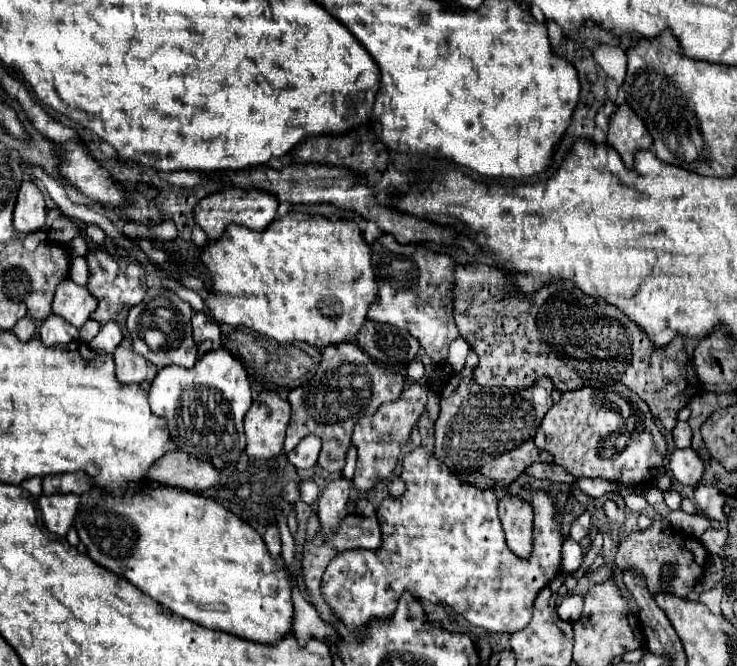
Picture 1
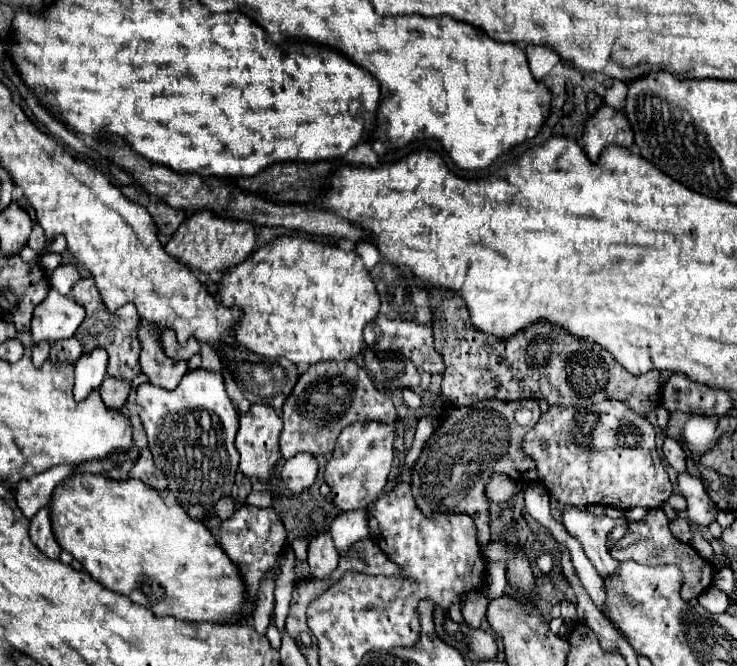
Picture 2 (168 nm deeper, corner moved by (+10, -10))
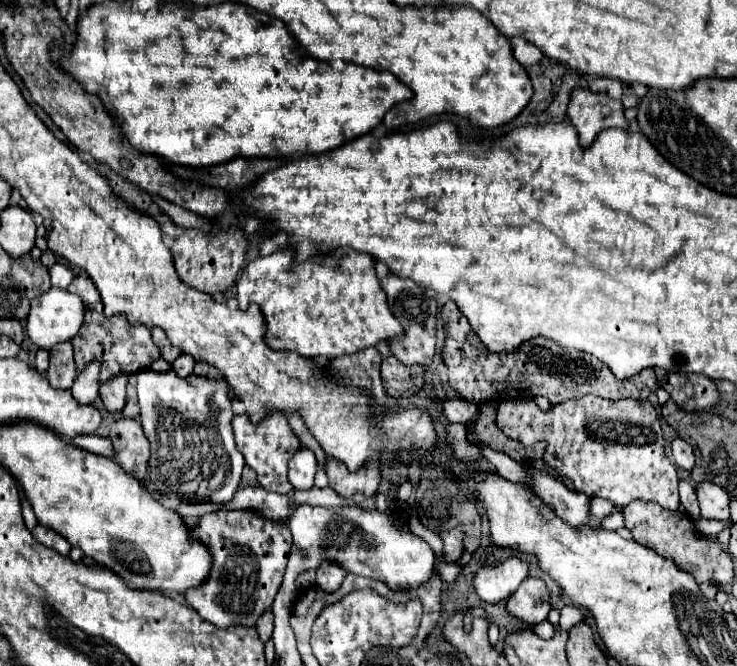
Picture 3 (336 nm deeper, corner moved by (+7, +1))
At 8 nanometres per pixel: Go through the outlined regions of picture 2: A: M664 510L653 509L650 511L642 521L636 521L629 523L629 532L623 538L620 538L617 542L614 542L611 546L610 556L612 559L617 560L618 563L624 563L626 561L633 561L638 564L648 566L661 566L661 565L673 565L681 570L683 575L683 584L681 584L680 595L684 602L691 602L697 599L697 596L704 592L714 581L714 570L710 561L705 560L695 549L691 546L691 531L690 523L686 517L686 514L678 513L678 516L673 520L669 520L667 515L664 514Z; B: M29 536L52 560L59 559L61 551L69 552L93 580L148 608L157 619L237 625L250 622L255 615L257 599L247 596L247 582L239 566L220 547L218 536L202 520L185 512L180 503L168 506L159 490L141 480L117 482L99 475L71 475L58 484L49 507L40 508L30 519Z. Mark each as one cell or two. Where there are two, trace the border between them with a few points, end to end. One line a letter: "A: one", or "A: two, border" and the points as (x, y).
A: two, border (669, 520), (668, 529), (680, 540), (690, 543)
B: two, border (49, 507), (53, 535), (62, 550)

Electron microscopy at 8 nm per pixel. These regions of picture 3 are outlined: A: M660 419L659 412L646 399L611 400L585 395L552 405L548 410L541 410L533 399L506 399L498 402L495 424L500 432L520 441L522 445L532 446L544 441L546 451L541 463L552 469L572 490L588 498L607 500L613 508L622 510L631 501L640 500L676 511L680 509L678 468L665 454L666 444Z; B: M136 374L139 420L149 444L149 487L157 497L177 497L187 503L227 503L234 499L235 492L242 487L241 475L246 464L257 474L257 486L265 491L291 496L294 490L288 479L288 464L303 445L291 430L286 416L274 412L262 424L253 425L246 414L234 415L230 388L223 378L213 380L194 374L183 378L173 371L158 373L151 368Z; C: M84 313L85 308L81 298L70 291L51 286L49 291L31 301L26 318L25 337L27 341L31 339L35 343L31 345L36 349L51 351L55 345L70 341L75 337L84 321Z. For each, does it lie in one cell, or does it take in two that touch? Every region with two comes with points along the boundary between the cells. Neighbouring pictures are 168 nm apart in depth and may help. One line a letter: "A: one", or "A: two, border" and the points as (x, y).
A: one
B: two, border (234, 415), (231, 420), (231, 431), (234, 443), (242, 454), (245, 464)
C: one

